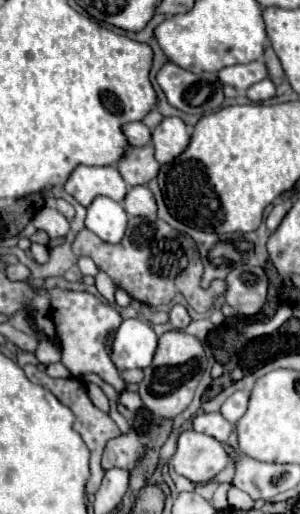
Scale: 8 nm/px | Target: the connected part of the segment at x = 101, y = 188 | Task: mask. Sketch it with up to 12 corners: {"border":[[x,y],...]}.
{"border":[[78,165],[64,189],[82,207],[128,193],[116,165]]}

